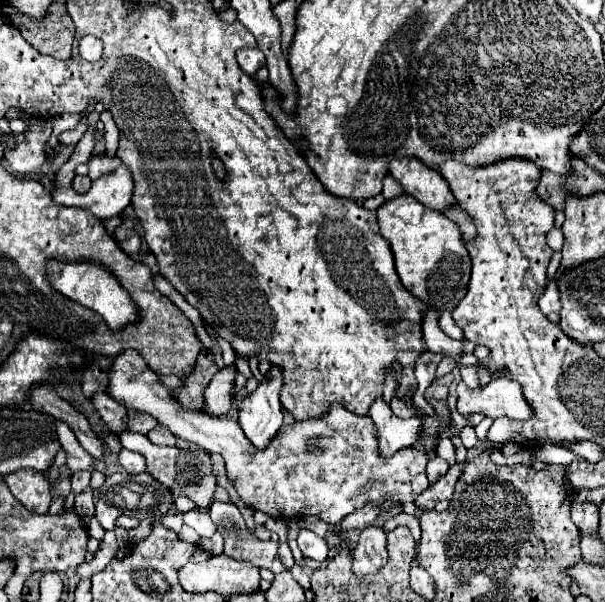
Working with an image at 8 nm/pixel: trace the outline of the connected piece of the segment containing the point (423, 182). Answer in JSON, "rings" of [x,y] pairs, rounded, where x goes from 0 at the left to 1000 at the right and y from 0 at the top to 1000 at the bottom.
{"rings":[[[656,264],[656,271],[646,271],[643,277],[643,287],[666,307],[666,314],[702,344],[732,354],[755,341],[742,304],[726,291],[726,284],[699,277],[689,264]]]}

